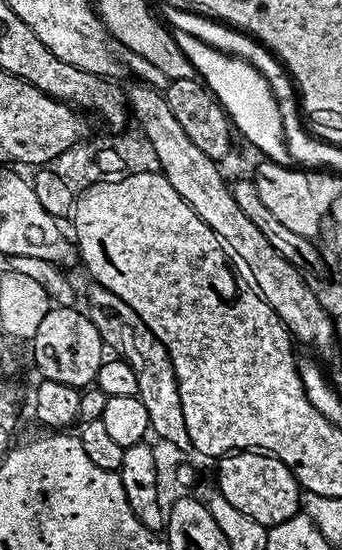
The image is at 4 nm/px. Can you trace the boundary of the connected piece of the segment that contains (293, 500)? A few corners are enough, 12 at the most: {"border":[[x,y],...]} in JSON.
{"border":[[258,450],[218,459],[217,489],[266,527],[301,510],[301,487]]}

